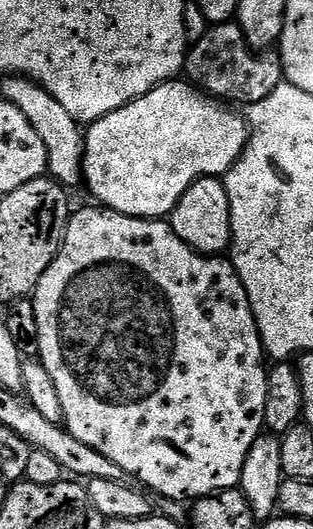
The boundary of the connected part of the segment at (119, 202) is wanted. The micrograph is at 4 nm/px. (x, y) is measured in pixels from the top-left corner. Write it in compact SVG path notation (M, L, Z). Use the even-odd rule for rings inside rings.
M189 81L161 82L152 88L152 92L124 104L124 108L116 108L116 112L108 112L108 116L85 127L86 151L82 157L85 189L90 189L105 209L118 214L165 219L196 179L225 176L246 151L250 132L245 117L234 110L237 109L211 98Z

